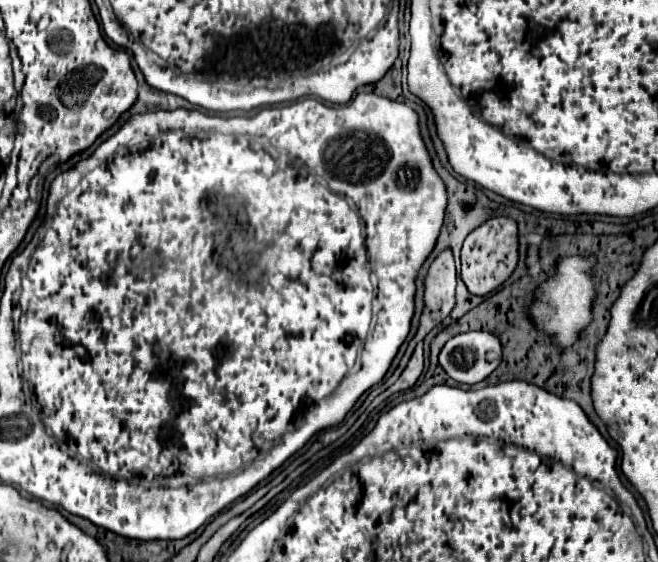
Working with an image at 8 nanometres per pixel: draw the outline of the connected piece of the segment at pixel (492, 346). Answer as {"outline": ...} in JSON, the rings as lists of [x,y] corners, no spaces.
{"outline":[[[467,332],[451,338],[441,354],[441,368],[459,384],[477,384],[485,380],[501,360],[499,340],[489,332]]]}

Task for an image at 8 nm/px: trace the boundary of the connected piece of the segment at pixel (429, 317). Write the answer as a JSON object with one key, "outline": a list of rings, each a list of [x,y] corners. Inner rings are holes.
{"outline":[[[441,252],[425,276],[425,308],[415,340],[423,340],[441,324],[455,306],[455,262],[451,252]]]}

